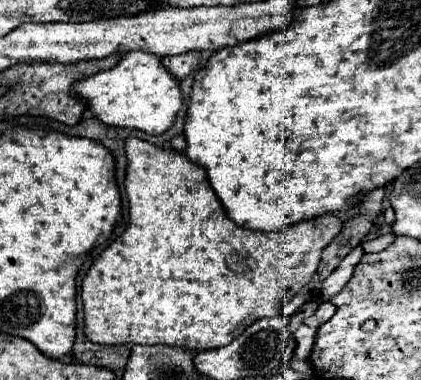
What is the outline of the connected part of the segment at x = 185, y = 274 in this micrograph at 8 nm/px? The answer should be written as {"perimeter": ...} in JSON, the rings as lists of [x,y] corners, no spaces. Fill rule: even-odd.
{"perimeter":[[[129,136],[125,140],[125,154],[129,158],[127,174],[125,174],[125,192],[129,198],[129,224],[127,224],[125,232],[109,248],[105,248],[103,254],[99,254],[93,260],[89,274],[83,280],[81,298],[83,298],[83,312],[85,312],[85,336],[91,342],[97,342],[97,344],[169,344],[169,346],[185,346],[191,350],[209,350],[209,348],[225,346],[233,338],[243,334],[243,330],[249,324],[253,324],[255,320],[259,320],[263,316],[277,316],[281,312],[281,306],[313,278],[313,274],[319,266],[321,250],[341,230],[341,220],[335,214],[321,214],[317,218],[291,224],[283,232],[253,232],[253,230],[241,228],[227,218],[223,204],[215,196],[215,190],[211,188],[211,184],[207,180],[205,168],[191,162],[183,152],[177,152],[173,148],[161,148],[147,140]]]}

